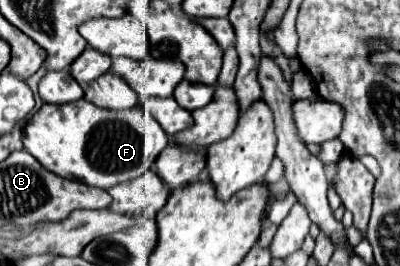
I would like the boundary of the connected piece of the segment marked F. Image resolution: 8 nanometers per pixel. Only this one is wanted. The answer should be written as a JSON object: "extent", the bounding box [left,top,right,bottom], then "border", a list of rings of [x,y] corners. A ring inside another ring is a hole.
{"extent":[22,99,168,189],"border":[[[86,99],[62,105],[44,103],[26,123],[22,139],[24,147],[48,171],[100,189],[110,189],[122,181],[140,177],[168,145],[168,135],[142,105],[130,111],[112,111],[96,107]]]}

